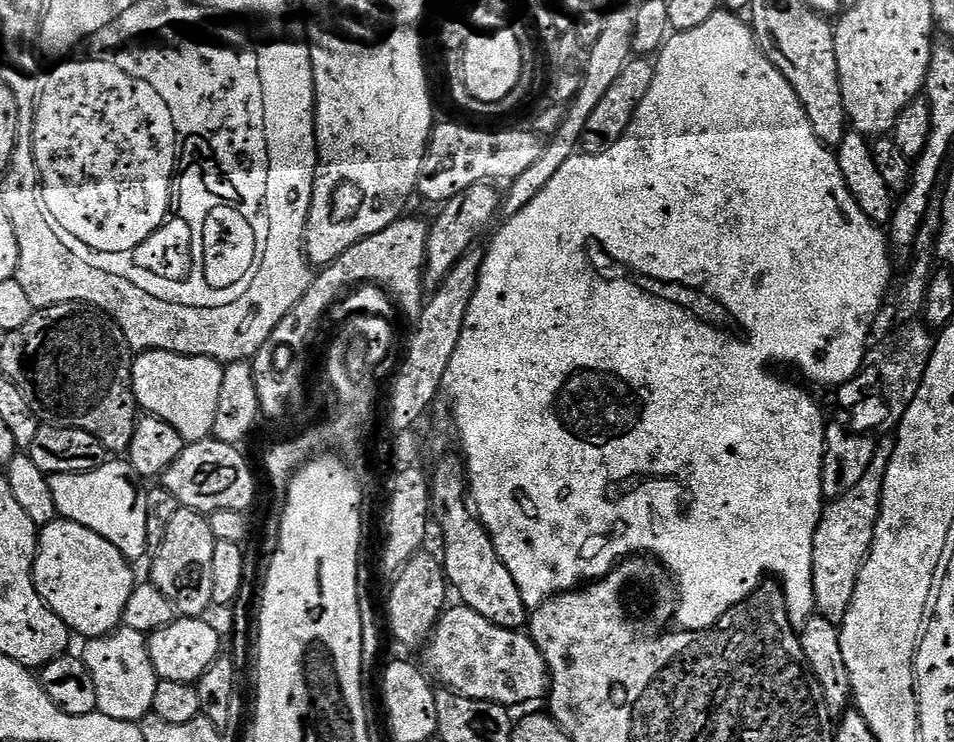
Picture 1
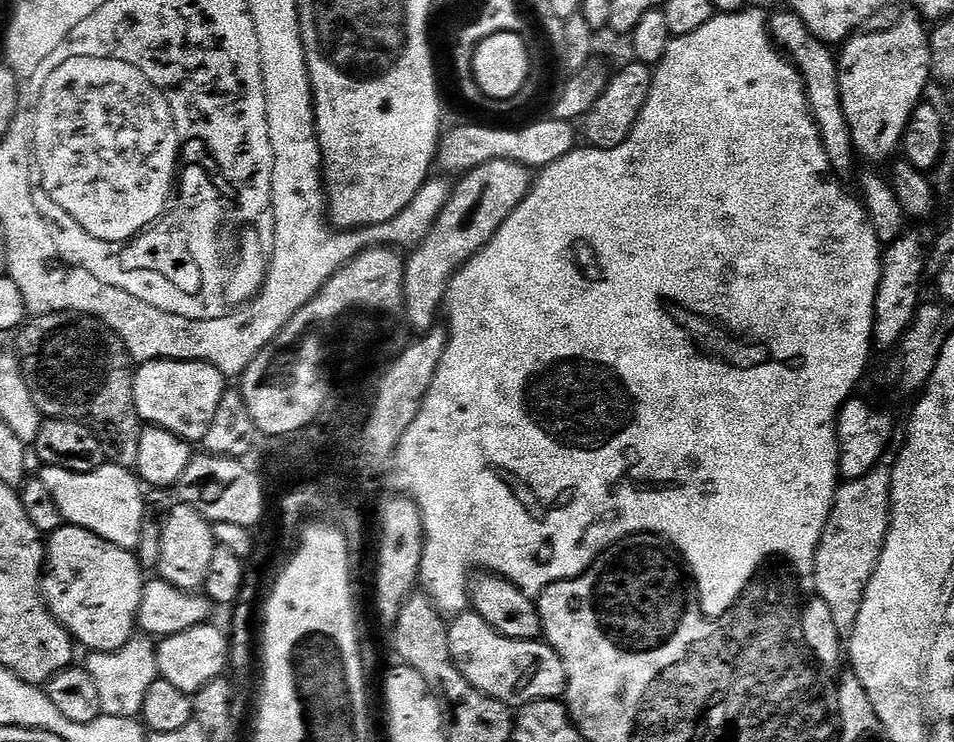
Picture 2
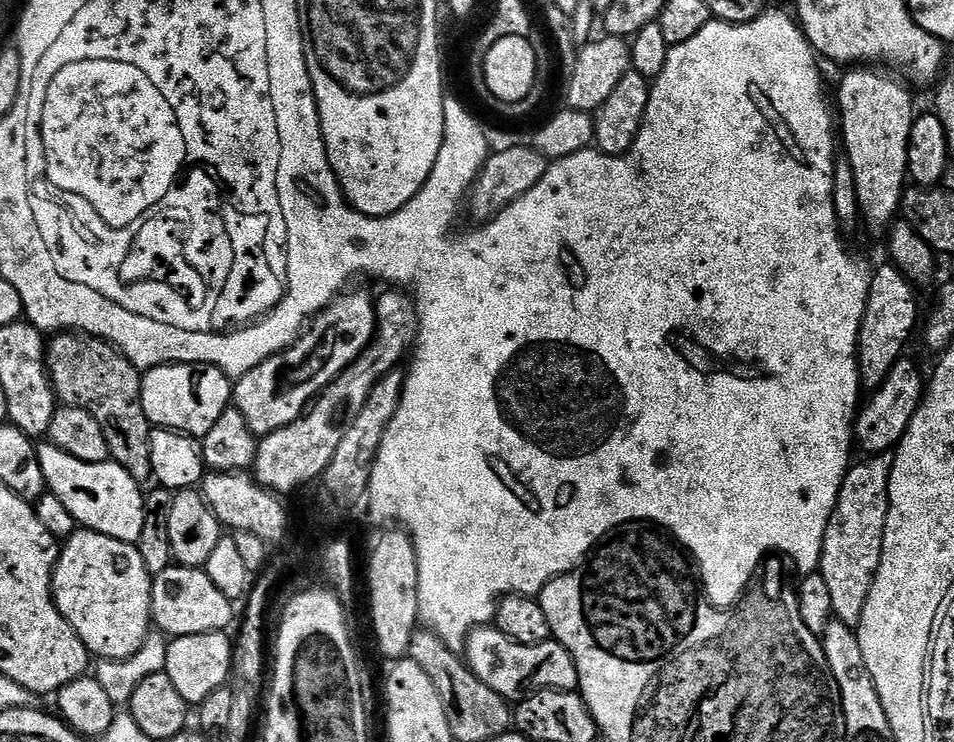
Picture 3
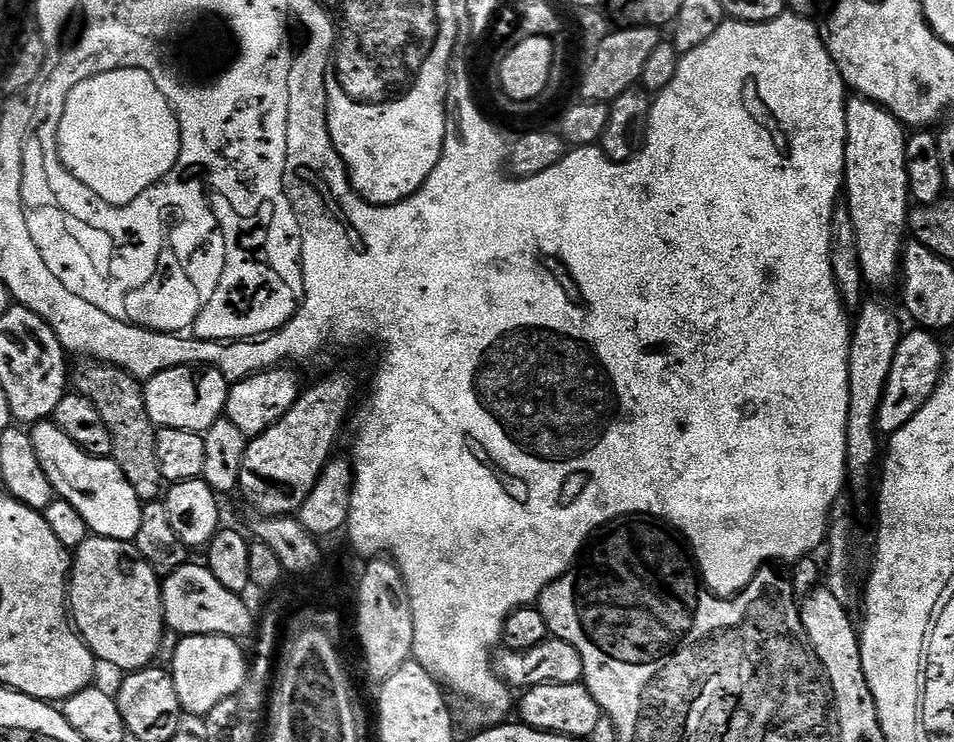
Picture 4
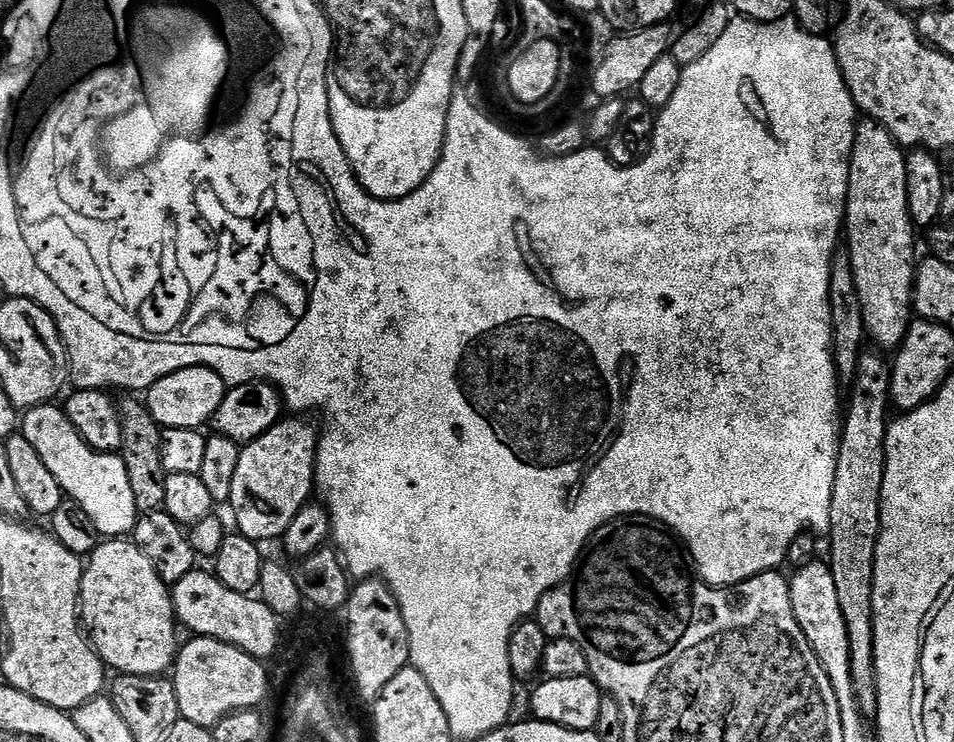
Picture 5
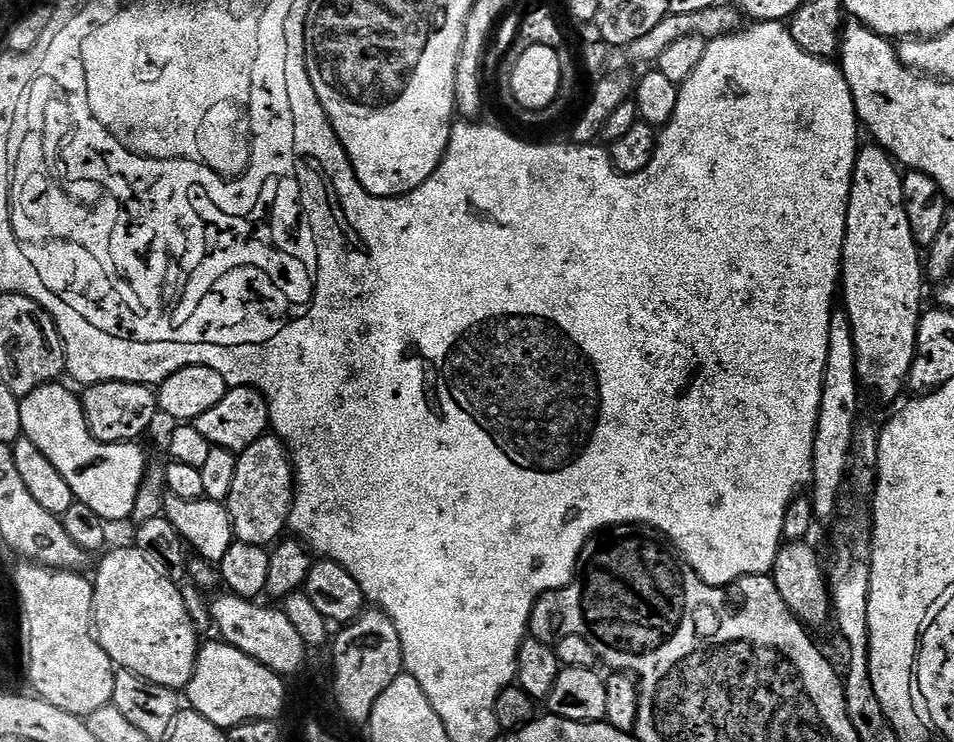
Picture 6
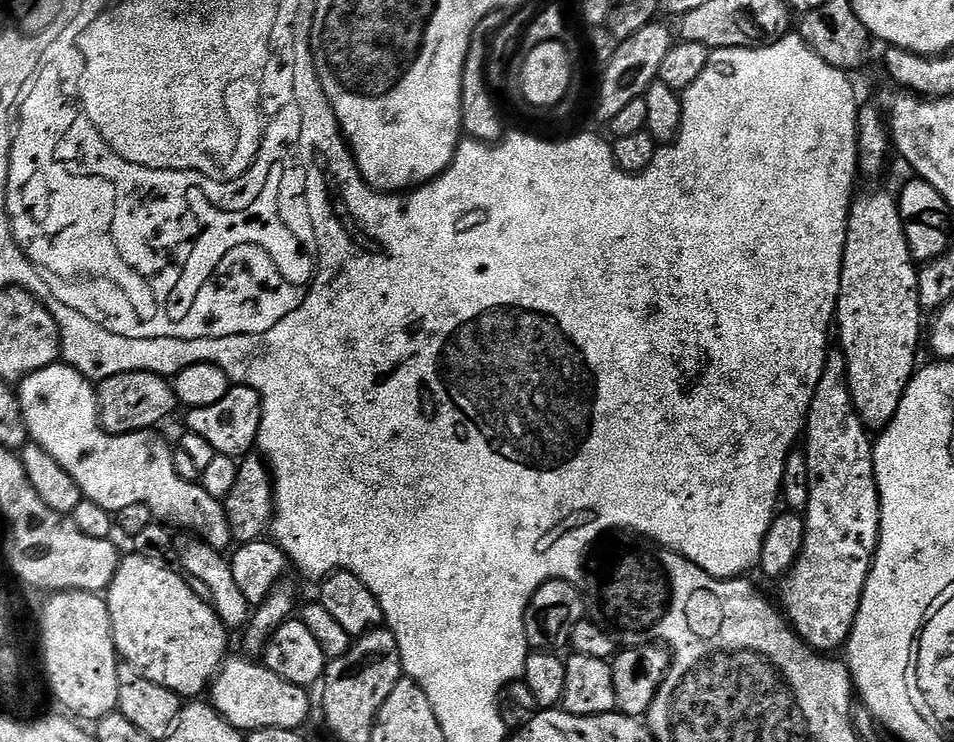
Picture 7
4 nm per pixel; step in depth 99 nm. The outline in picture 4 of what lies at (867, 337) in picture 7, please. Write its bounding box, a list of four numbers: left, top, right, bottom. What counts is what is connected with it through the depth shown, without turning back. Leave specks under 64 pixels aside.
[842,95,910,289]

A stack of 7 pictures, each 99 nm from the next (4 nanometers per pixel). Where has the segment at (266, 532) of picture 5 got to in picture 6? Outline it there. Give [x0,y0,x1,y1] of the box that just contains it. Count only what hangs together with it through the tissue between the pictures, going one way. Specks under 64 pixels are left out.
[226,434,295,548]

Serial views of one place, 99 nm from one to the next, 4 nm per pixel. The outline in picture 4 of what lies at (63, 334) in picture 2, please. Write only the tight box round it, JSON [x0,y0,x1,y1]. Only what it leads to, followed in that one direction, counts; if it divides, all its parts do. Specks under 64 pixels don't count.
[70,362,166,502]

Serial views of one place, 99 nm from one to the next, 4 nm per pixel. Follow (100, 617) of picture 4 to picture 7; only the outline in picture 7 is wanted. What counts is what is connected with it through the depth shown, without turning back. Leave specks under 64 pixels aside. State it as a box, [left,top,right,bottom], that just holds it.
[106,554,229,698]

